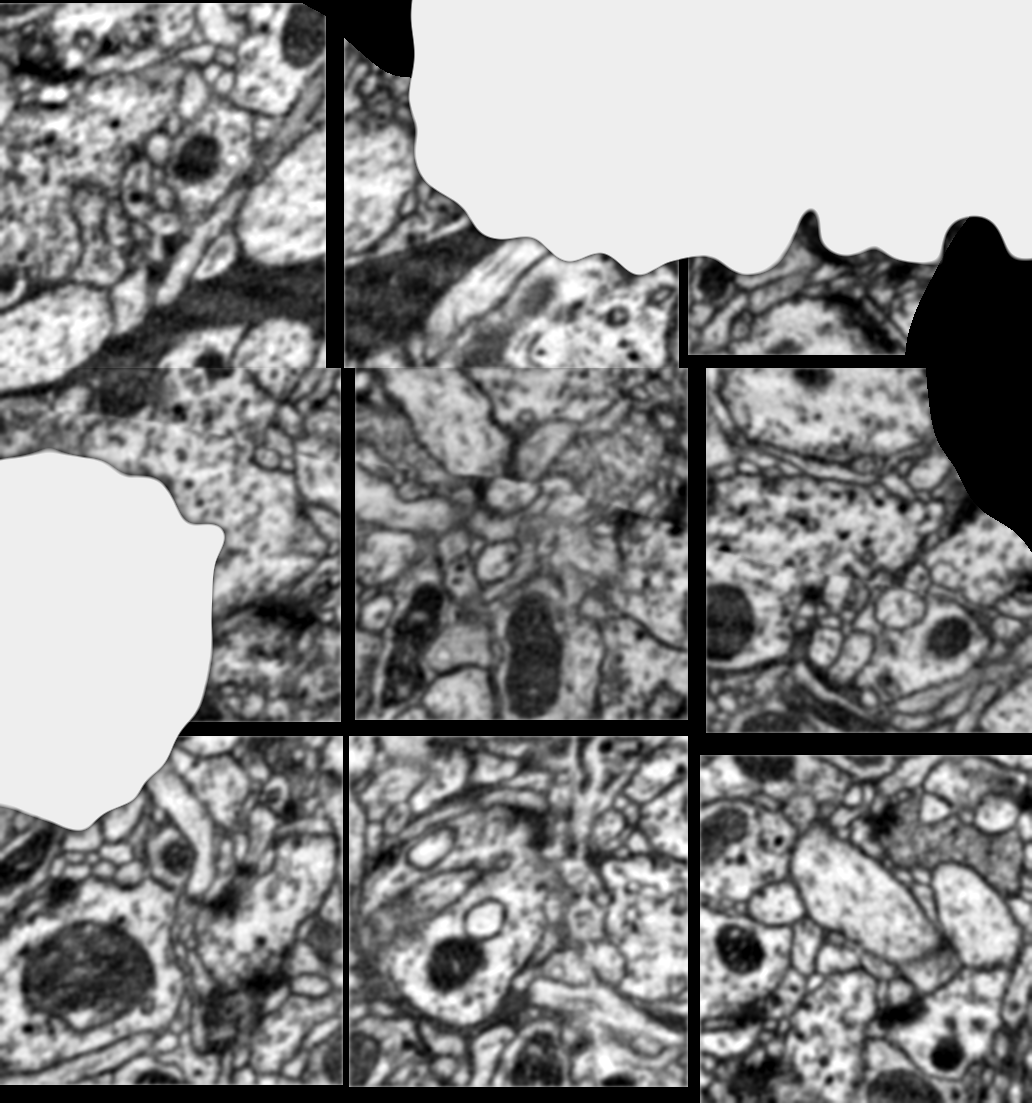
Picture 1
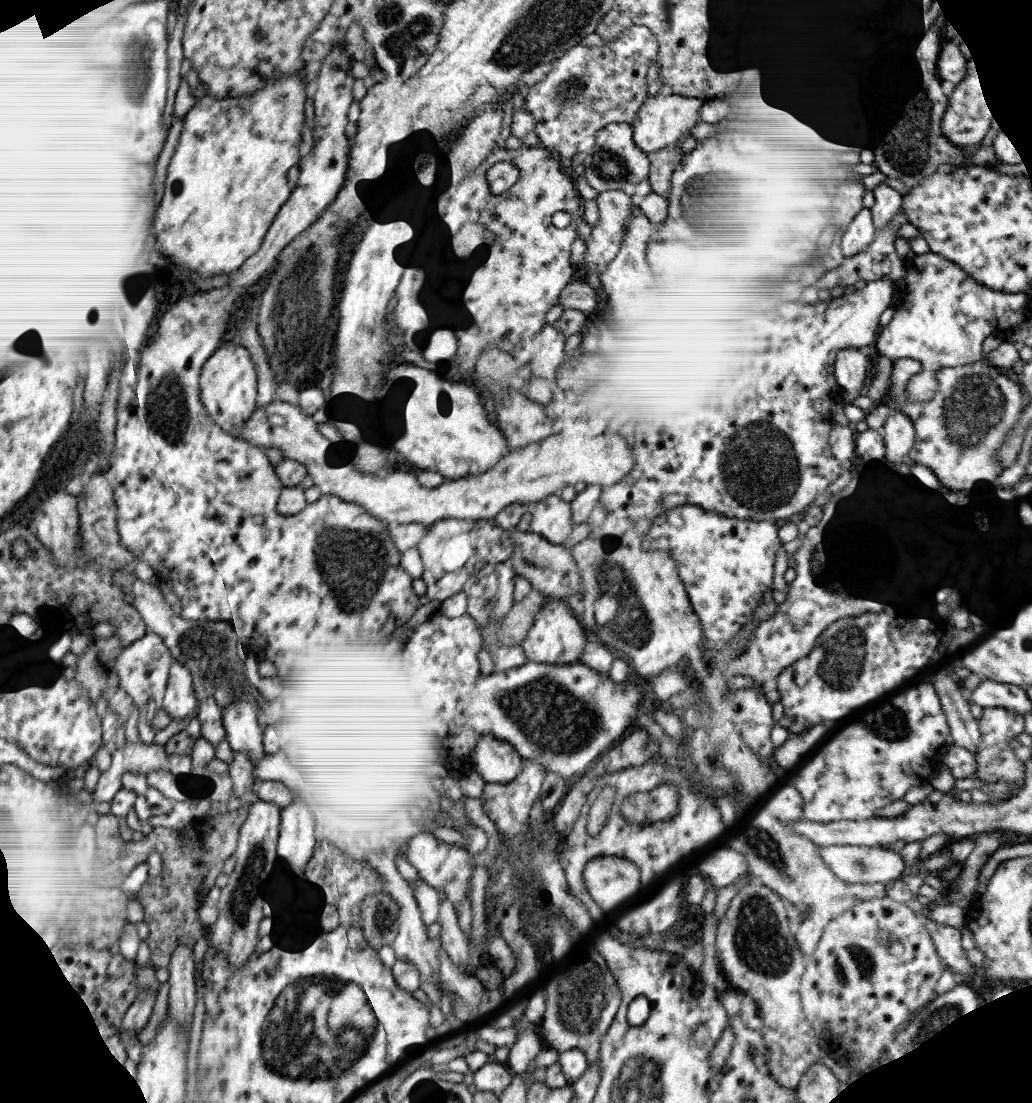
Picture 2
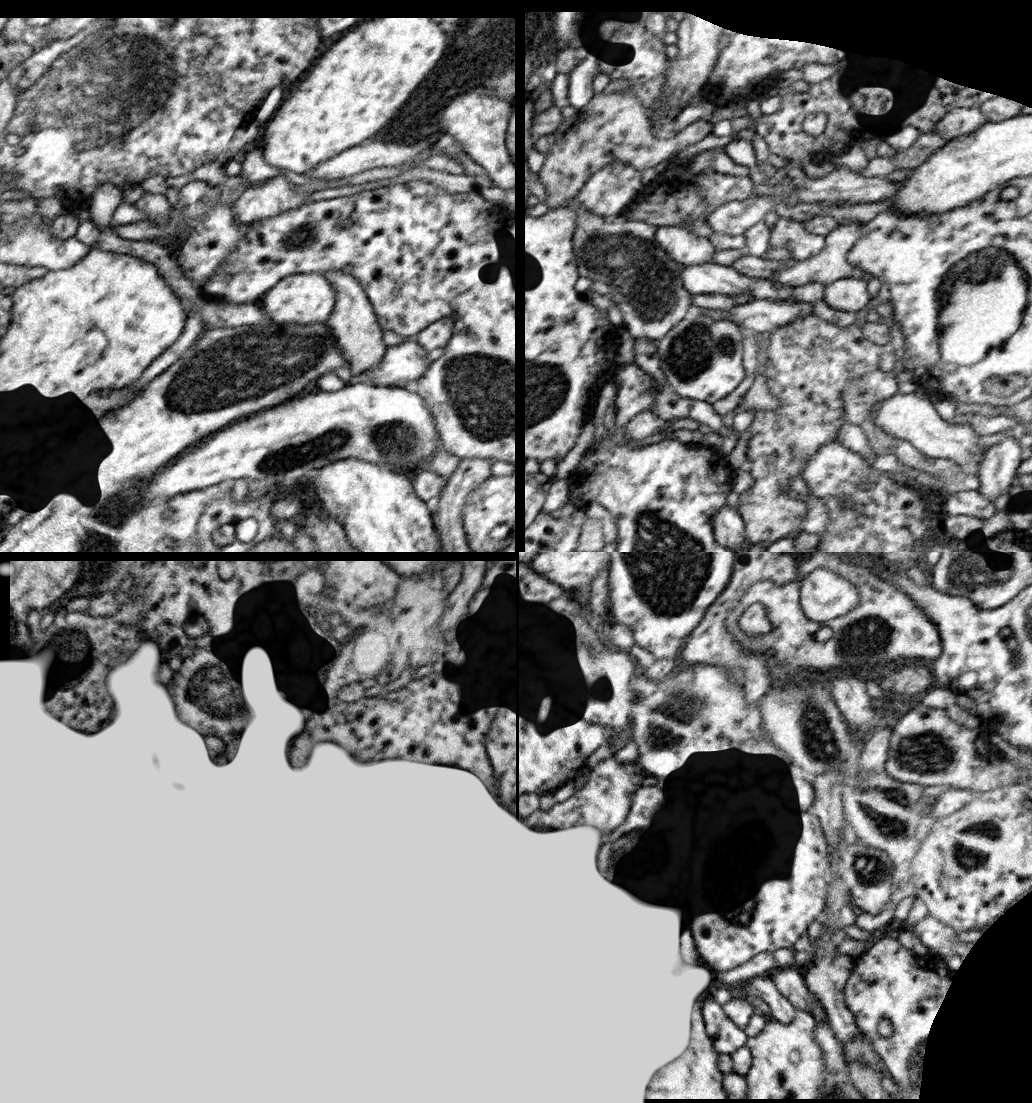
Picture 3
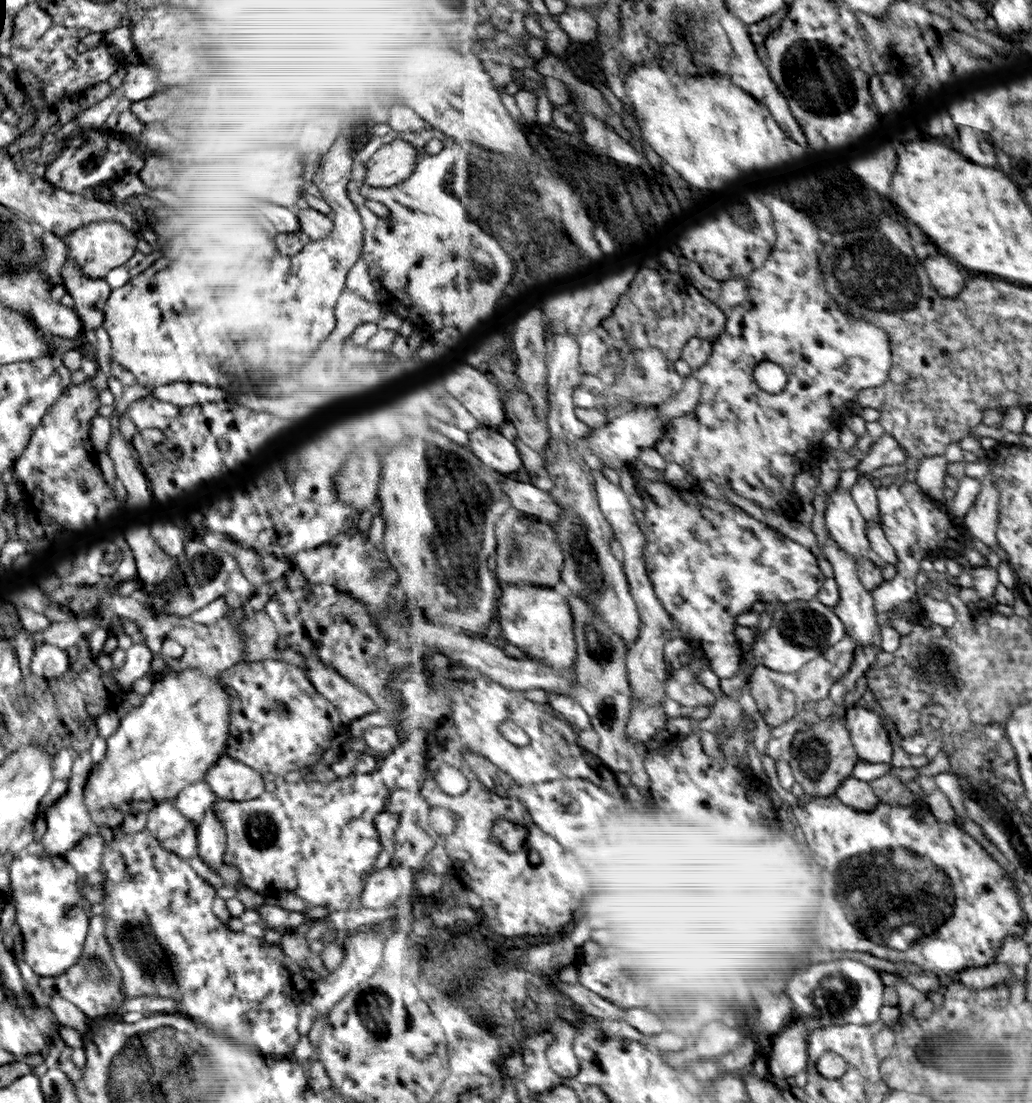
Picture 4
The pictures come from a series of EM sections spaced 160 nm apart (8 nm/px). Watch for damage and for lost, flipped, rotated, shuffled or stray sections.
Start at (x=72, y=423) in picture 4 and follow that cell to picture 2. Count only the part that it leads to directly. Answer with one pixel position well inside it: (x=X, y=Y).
(x=943, y=320)

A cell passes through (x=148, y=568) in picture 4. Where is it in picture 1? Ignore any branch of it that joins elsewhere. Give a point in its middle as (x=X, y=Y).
(x=858, y=647)

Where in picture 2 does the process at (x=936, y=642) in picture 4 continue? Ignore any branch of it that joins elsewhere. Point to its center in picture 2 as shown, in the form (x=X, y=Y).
(x=170, y=902)

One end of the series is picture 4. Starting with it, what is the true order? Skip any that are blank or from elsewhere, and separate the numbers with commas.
4, 1, 2, 3

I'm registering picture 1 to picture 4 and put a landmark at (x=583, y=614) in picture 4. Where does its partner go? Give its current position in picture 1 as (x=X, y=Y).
(x=412, y=705)

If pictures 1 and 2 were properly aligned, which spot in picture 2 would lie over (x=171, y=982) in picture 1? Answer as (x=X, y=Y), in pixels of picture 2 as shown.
(x=422, y=1027)

